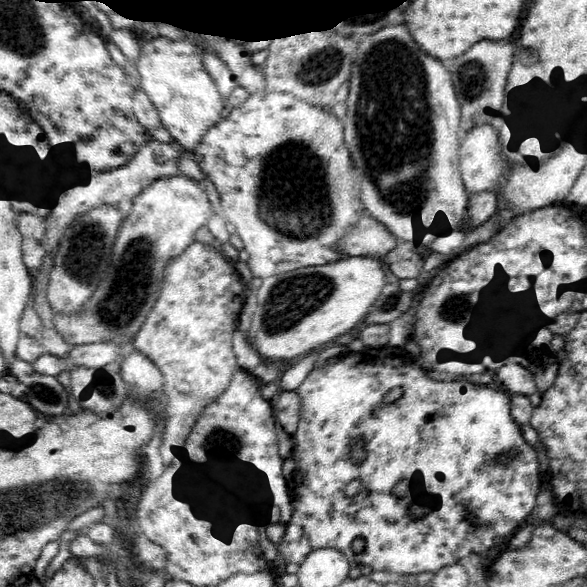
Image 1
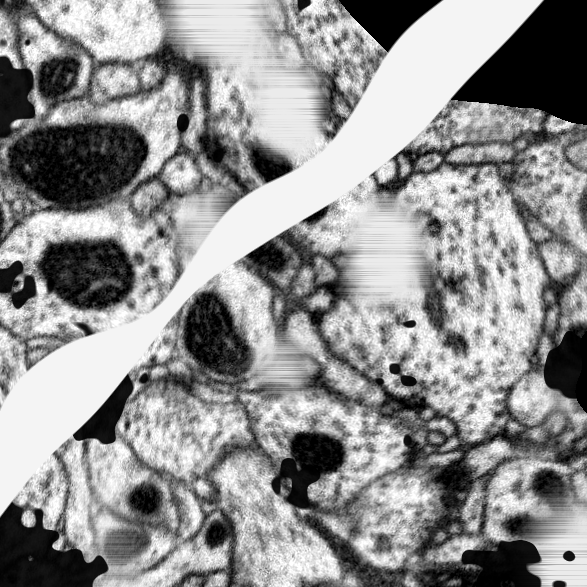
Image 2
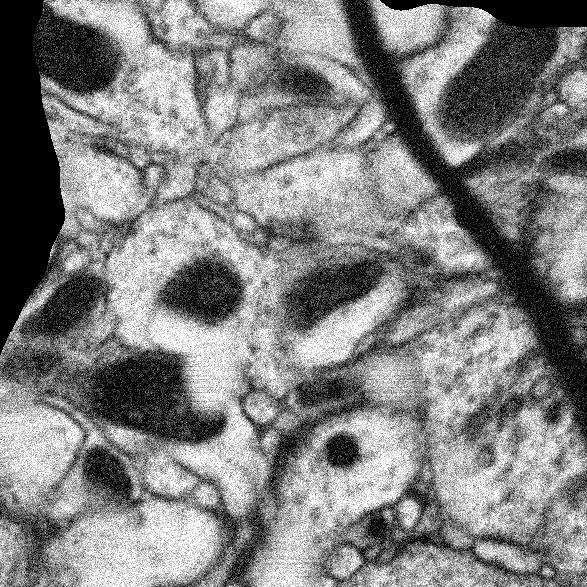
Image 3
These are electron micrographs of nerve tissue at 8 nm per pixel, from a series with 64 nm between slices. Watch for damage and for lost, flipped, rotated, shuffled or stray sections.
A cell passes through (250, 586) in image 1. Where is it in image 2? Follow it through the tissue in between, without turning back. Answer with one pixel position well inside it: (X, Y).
(472, 504)

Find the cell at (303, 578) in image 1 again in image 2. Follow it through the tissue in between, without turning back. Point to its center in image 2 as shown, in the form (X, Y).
(532, 399)

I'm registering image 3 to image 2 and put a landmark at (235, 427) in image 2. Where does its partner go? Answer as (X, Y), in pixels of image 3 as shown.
(391, 209)

